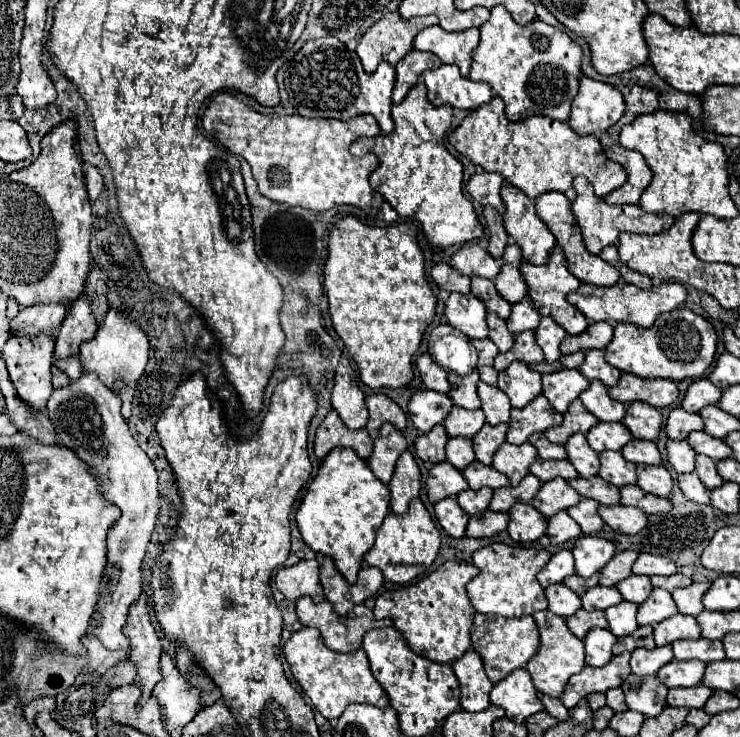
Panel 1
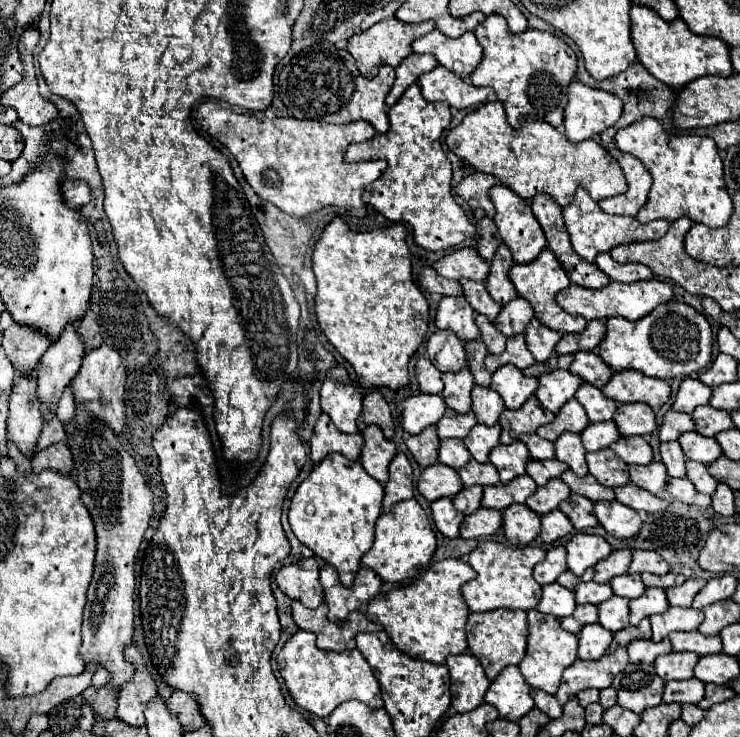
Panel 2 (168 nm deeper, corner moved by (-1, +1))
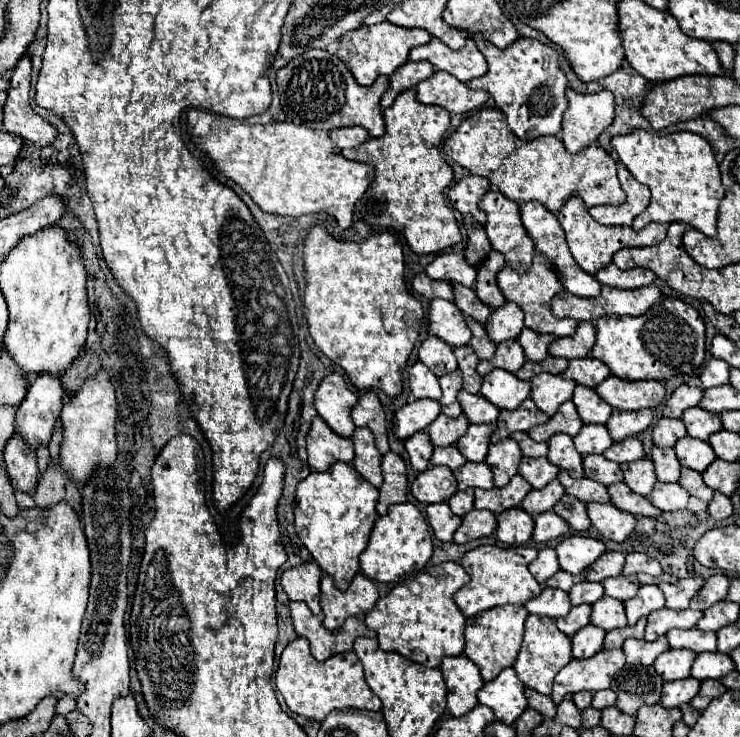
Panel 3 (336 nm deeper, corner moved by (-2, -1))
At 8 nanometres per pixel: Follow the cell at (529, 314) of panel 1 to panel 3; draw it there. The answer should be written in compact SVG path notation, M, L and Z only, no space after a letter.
M511 302L497 308L491 314L491 320L487 320L487 324L485 324L487 334L495 344L517 338L521 328L523 328L523 310Z

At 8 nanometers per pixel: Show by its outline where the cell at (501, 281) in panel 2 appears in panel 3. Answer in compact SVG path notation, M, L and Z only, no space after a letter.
M491 250L487 254L487 260L483 260L483 264L479 266L479 272L477 272L477 282L475 282L477 296L491 308L499 308L507 302L503 298L503 292L497 288L497 274L503 266L505 266L503 254L497 250Z

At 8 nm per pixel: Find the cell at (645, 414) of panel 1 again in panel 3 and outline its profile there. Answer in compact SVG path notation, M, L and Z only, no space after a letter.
M613 410L611 418L607 420L609 434L615 442L621 442L629 436L637 436L645 432L653 422L653 410Z

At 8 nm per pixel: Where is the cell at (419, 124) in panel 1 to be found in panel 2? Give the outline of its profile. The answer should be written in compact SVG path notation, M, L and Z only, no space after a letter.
M414 84L388 110L388 120L390 130L384 136L374 136L362 144L350 144L344 154L346 160L384 158L388 162L386 172L366 186L362 194L364 204L392 222L408 224L414 242L424 250L448 250L474 238L476 228L468 222L464 210L450 192L452 164L440 144L440 136L450 124L450 106L446 102L426 102L420 94L420 86Z

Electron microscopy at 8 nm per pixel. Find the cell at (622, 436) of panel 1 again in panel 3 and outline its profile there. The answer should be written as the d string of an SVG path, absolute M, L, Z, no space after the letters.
M585 424L573 440L575 440L575 448L581 456L603 454L613 444L609 430L603 424Z

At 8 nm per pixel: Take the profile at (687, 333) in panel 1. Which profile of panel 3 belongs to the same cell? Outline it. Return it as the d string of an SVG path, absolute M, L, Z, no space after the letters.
M663 298L659 304L651 306L651 310L637 318L621 318L621 316L603 316L595 322L597 326L597 342L591 350L591 356L601 360L611 368L611 374L623 380L669 380L677 374L693 374L699 370L705 358L705 324L699 312L685 304L679 298Z

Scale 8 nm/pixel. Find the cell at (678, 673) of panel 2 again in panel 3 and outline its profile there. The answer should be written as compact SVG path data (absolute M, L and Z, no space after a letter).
M667 650L661 656L657 656L655 660L655 670L659 672L659 676L669 682L669 680L681 680L681 678L689 678L691 676L691 666L695 662L697 654L691 650Z

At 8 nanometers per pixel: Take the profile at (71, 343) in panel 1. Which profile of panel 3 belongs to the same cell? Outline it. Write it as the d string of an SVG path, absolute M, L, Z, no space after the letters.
M43 372L29 386L27 396L17 410L15 432L19 432L31 444L31 448L51 440L53 424L63 408L63 402L59 400L63 400L63 382L59 374Z

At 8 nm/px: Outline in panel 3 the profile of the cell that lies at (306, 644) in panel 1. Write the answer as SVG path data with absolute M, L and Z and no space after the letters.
M295 638L281 654L279 668L275 674L275 686L283 694L285 704L291 712L325 720L325 716L339 708L359 708L359 710L381 710L381 700L371 692L363 676L363 664L355 652L335 654L329 660L315 660L309 652L309 642L305 638Z

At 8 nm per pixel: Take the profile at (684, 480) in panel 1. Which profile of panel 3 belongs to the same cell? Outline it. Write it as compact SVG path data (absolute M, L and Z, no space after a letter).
M657 482L651 496L649 496L649 500L659 510L683 510L683 508L687 508L689 494L681 484Z

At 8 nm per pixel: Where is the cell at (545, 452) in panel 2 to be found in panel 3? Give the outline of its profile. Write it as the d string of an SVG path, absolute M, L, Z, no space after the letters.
M515 432L511 434L513 440L517 440L517 444L521 446L523 456L527 458L539 458L539 456L547 456L547 442L535 442L529 438L529 434L525 432Z

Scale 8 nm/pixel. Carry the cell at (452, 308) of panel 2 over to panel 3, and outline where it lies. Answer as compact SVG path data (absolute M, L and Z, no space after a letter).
M435 298L431 302L429 332L455 348L465 346L471 340L471 330L465 324L463 312L457 308L457 304L443 298Z

